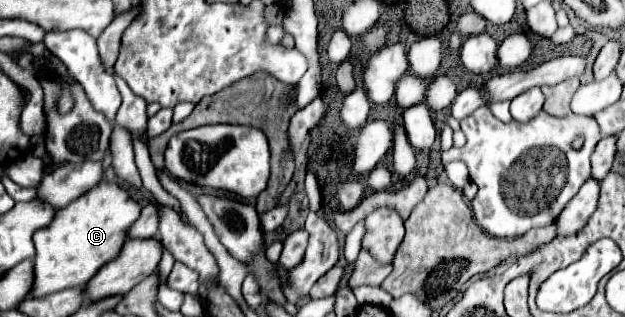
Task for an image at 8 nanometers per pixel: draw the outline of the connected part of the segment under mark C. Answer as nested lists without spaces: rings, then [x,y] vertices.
[[[107,181],[97,183],[67,207],[57,209],[53,221],[33,235],[37,255],[33,261],[33,289],[29,295],[45,297],[63,289],[83,287],[105,263],[119,255],[127,239],[127,229],[137,221],[139,213],[139,203],[117,183]]]

